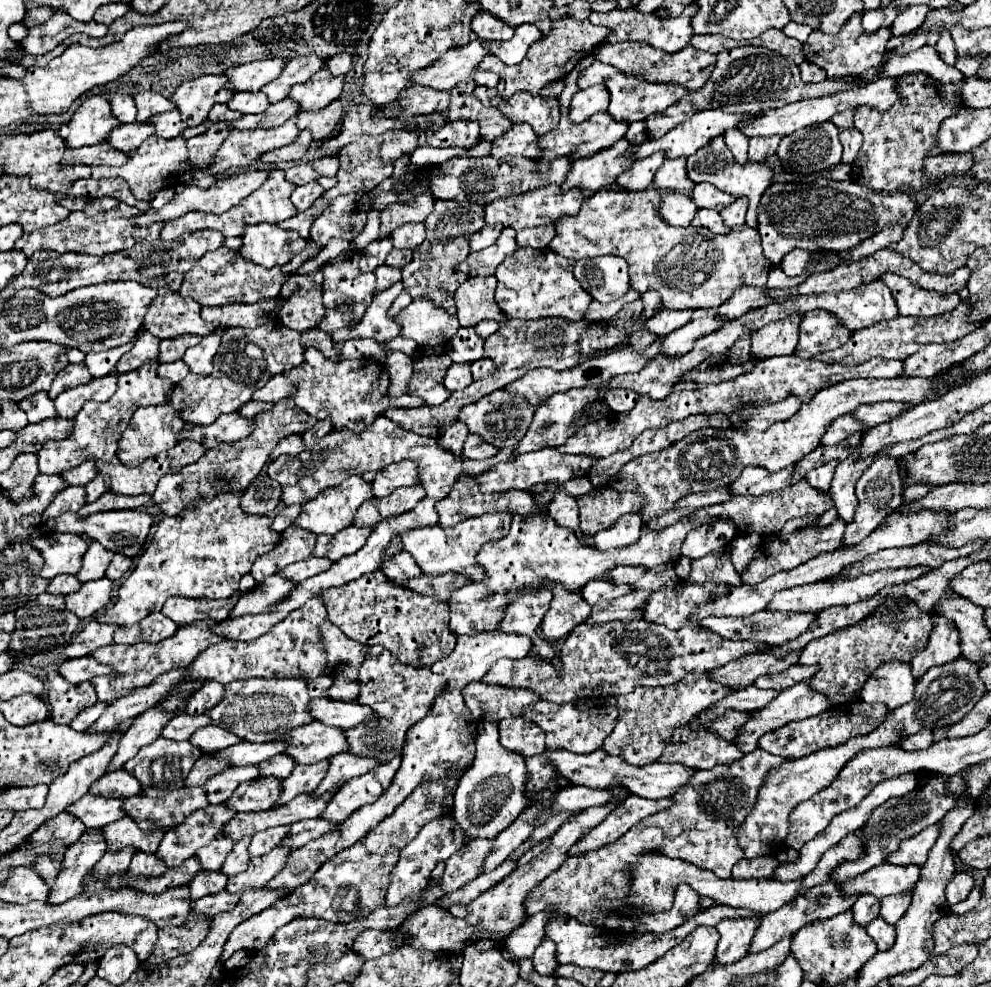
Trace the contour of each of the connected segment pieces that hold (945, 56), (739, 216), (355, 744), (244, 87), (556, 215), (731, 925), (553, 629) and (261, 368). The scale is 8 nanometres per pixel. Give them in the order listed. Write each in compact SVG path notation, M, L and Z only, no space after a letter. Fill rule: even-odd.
M940 33L940 39L936 43L936 51L938 55L942 57L942 61L946 61L946 65L952 65L954 67L954 61L956 61L956 49L954 49L954 41L950 37L950 33Z
M740 197L736 199L732 205L728 205L726 209L722 209L722 217L724 217L724 223L728 227L740 227L744 225L744 215L746 215L746 209L748 209L748 199L746 197Z
M370 647L366 661L362 661L362 669L358 671L358 683L360 693L356 703L374 709L376 721L344 731L350 745L348 751L358 757L378 757L378 763L384 765L386 761L400 757L408 729L422 717L426 717L426 713L434 705L434 697L440 693L440 689L446 687L446 677L438 677L428 667L416 669L402 665L400 661L394 661L394 655L388 649Z
M264 59L264 61L252 61L252 63L244 63L244 65L236 65L226 69L226 87L232 93L238 91L260 91L266 83L274 81L280 71L284 69L286 61L282 59Z
M554 185L548 187L540 187L534 189L530 193L522 193L522 195L514 195L508 199L498 199L494 203L490 203L484 213L486 213L486 223L502 223L504 227L512 227L514 231L522 231L526 227L538 227L538 225L556 225L560 217L564 215L578 215L580 205L584 203L582 191L578 189L570 189L566 193L554 191Z
M758 917L720 921L716 925L716 929L720 933L720 941L716 947L714 963L730 965L732 961L740 961L748 953L748 947L750 947L750 941L752 941L752 935L754 935L758 923L760 923Z
M554 585L554 599L541 622L541 630L550 641L563 639L572 629L586 621L592 605L588 605L580 593L570 593L562 585Z
M278 319L268 321L256 329L230 327L222 333L222 343L214 355L214 371L208 377L190 373L174 387L170 405L180 411L180 417L188 423L210 425L222 413L234 413L240 405L250 401L256 389L262 389L270 377L282 371L290 371L304 361L304 347L300 345L300 333L284 327ZM252 345L256 349L252 349ZM246 371L246 373L240 373Z

